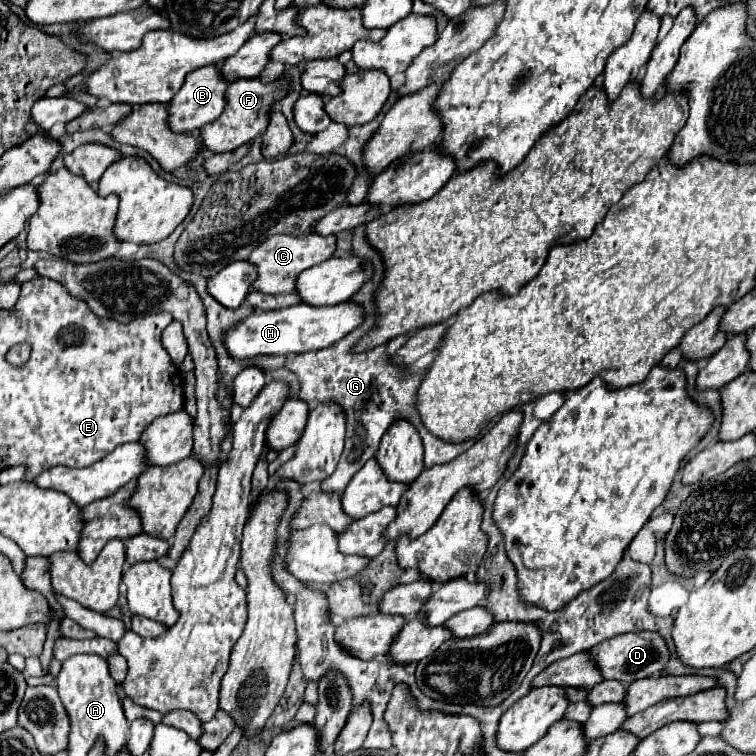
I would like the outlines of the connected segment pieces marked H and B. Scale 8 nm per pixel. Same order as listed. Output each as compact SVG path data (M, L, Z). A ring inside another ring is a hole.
M348 300L344 304L336 304L332 308L312 308L312 304L296 304L282 310L272 312L256 312L236 324L226 336L226 348L234 358L252 358L256 354L302 354L310 350L328 348L328 344L336 344L350 332L354 332L364 322L362 304Z
M214 64L214 66L204 66L204 68L198 68L194 72L190 72L182 84L182 88L176 92L176 96L172 98L170 102L170 126L174 132L192 132L196 128L202 128L204 124L216 120L220 116L220 112L224 110L224 104L226 98L224 98L224 92L228 88L228 82L224 80L222 72L220 72L220 64Z

